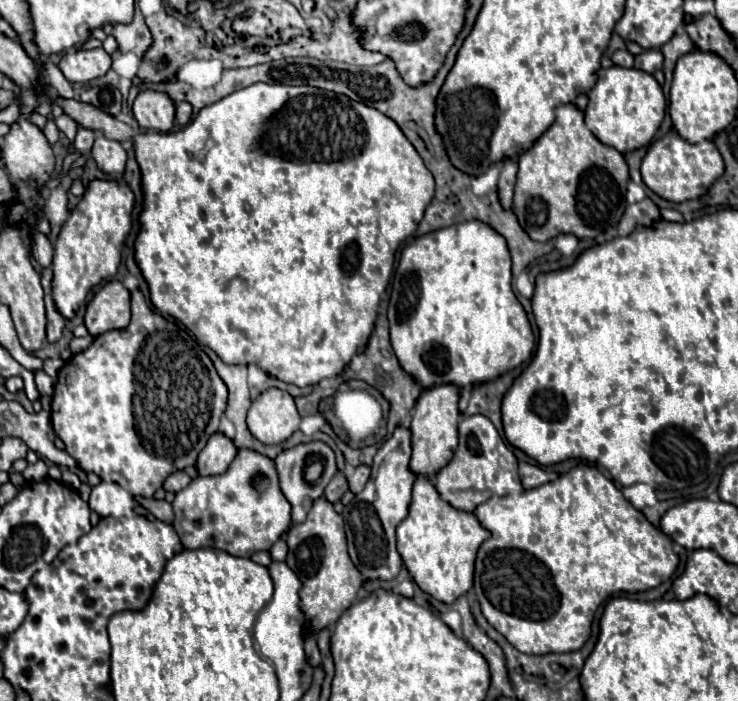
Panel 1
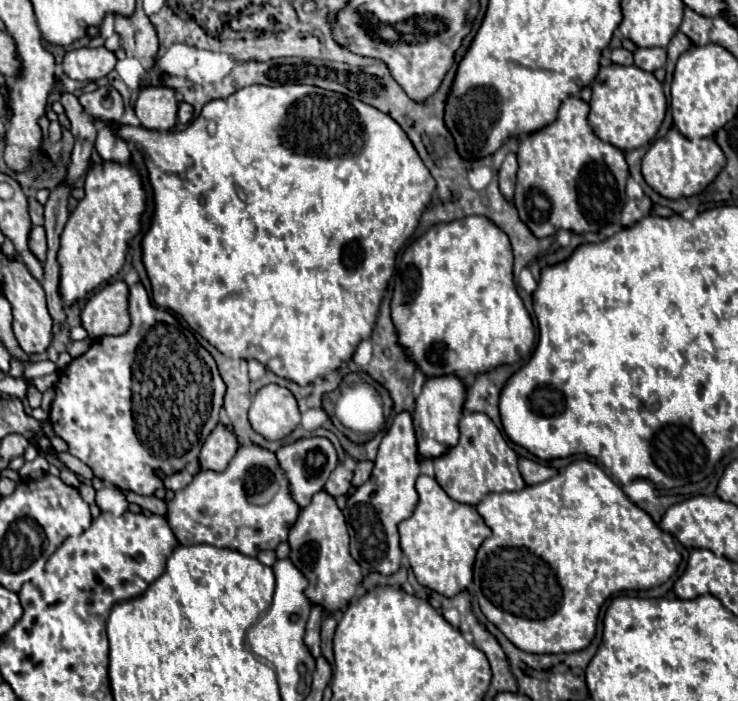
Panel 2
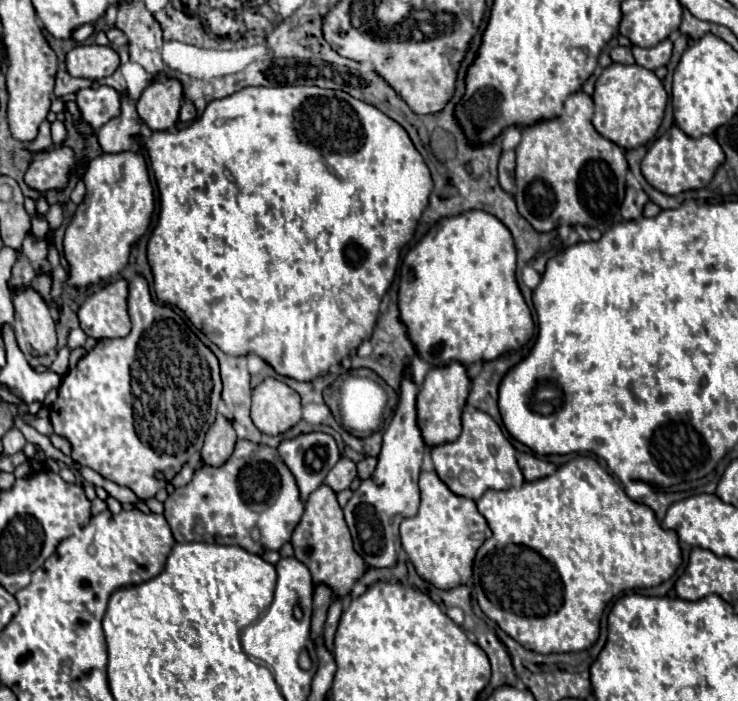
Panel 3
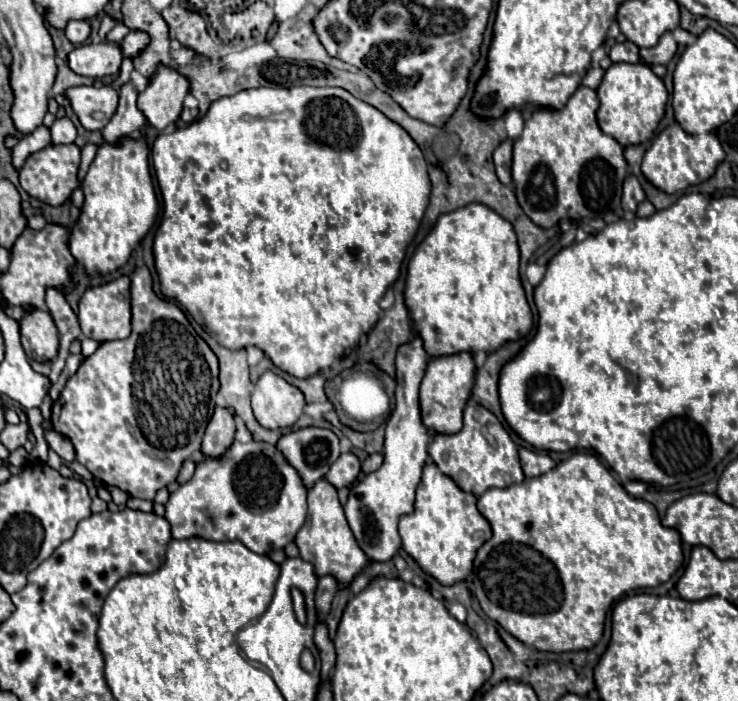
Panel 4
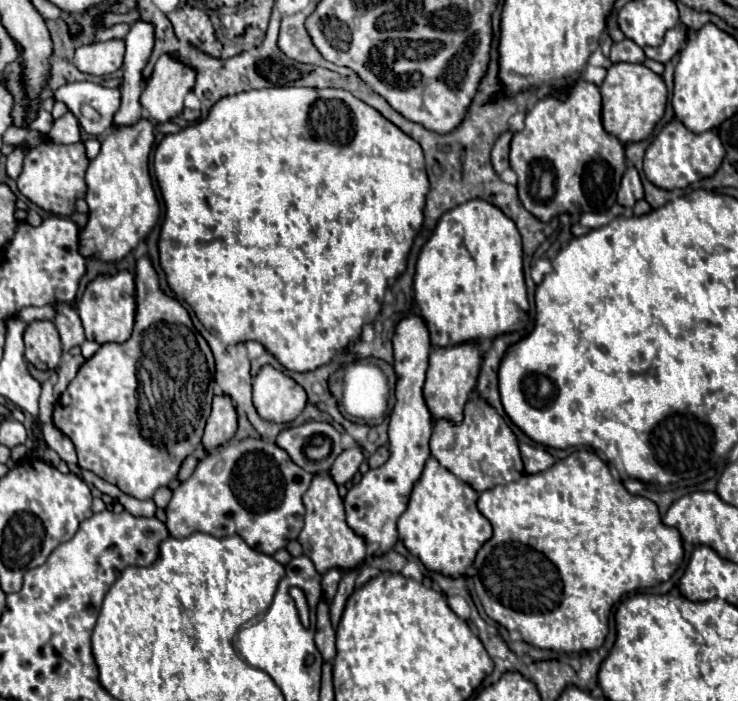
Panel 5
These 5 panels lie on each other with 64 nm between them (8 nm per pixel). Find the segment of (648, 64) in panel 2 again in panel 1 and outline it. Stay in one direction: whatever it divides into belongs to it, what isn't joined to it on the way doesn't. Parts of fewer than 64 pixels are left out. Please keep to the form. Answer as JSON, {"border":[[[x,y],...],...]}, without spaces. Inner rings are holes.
{"border":[[[646,50],[638,56],[634,56],[634,68],[640,68],[644,72],[654,72],[654,70],[660,70],[664,64],[664,56],[660,50]]]}

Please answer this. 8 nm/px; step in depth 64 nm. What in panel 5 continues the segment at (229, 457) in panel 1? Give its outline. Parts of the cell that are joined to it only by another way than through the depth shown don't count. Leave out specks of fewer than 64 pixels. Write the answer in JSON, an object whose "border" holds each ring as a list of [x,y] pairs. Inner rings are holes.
{"border":[[[214,396],[212,400],[212,412],[208,416],[206,428],[204,428],[204,438],[202,444],[206,450],[214,450],[222,444],[226,444],[238,428],[236,420],[236,408],[230,400],[230,396]]]}

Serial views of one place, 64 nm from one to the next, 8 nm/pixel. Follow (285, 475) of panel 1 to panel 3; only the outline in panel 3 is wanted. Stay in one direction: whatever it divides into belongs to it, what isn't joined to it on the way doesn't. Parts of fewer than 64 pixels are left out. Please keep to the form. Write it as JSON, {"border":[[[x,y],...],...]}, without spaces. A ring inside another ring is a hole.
{"border":[[[308,432],[282,440],[278,452],[284,458],[286,466],[292,470],[302,500],[306,500],[308,494],[324,482],[328,470],[340,458],[336,440],[324,432]]]}

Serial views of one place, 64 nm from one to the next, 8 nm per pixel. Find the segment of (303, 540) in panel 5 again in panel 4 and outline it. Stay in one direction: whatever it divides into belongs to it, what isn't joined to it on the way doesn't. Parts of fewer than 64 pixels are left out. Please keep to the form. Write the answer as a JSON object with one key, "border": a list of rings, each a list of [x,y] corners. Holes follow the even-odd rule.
{"border":[[[318,480],[310,490],[308,490],[308,516],[306,524],[300,528],[296,534],[296,546],[300,548],[300,558],[310,562],[314,566],[316,576],[326,576],[332,574],[338,578],[340,584],[348,584],[354,580],[358,572],[366,566],[368,558],[364,556],[362,548],[356,544],[356,538],[352,536],[352,530],[344,518],[342,504],[338,500],[336,488],[328,484],[328,480]]]}

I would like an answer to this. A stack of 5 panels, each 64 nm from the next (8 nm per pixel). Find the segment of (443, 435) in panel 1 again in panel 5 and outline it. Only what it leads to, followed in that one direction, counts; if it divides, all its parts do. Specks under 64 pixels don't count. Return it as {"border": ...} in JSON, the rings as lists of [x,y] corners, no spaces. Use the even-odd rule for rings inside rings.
{"border":[[[464,342],[448,348],[432,348],[430,366],[428,366],[426,384],[424,384],[424,398],[434,418],[450,418],[454,422],[462,420],[464,404],[472,388],[476,386],[480,364],[482,364],[482,356],[476,342]]]}

